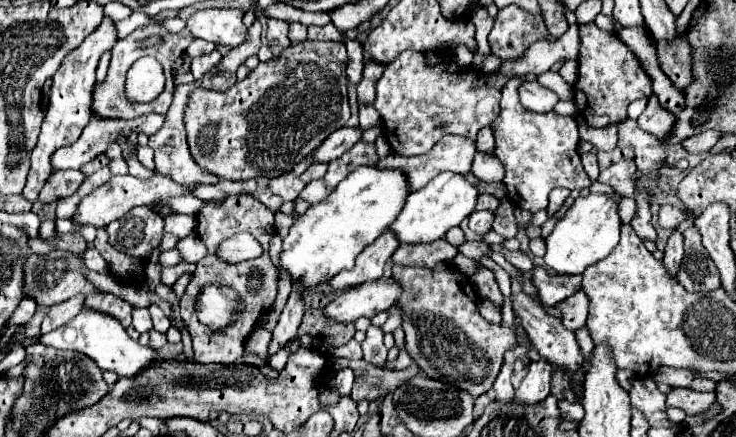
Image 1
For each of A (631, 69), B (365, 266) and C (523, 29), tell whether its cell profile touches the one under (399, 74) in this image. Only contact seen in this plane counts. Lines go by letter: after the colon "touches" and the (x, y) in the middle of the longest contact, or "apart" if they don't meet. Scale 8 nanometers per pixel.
A: touches (578, 41)
B: apart
C: touches (525, 50)

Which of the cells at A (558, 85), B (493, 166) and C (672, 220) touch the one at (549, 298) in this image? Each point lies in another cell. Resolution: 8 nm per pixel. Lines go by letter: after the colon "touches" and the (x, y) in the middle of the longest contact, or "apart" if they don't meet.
A: apart
B: apart
C: apart

